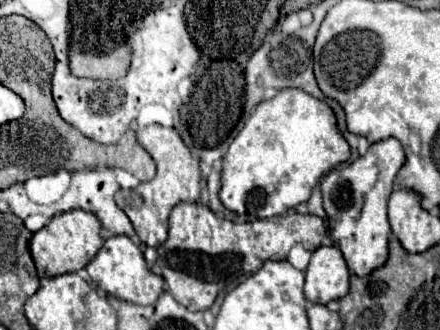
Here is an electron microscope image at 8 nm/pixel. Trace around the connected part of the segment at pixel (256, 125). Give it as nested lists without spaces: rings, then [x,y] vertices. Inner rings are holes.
[[[299,88],[279,90],[271,100],[259,102],[245,126],[243,124],[243,120],[240,120],[229,135],[237,135],[237,138],[225,154],[219,192],[219,198],[225,208],[237,214],[251,214],[255,218],[271,218],[283,214],[289,208],[307,202],[319,178],[349,158],[349,144],[337,128],[335,112],[323,100],[317,100]]]

